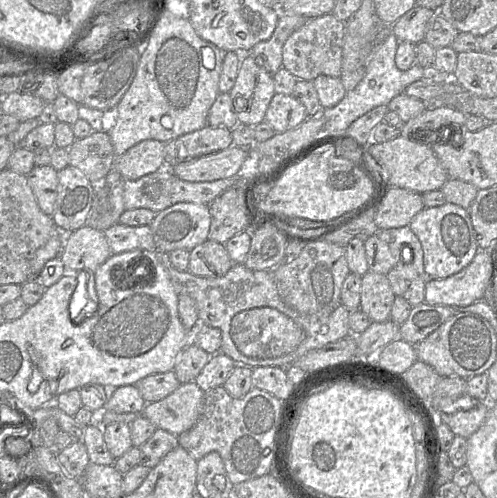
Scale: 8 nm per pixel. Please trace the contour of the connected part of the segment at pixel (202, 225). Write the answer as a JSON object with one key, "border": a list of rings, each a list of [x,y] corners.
{"border":[[[181,202],[157,213],[150,223],[155,249],[169,253],[175,249],[191,251],[195,246],[208,239],[211,224],[209,205]]]}

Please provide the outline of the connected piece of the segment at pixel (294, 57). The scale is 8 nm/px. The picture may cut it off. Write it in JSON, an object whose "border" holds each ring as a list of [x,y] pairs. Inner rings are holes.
{"border":[[[332,13],[307,19],[306,23],[295,30],[282,48],[282,65],[297,80],[313,81],[319,75],[339,77],[342,73],[342,49],[345,35],[345,22],[338,20]]]}

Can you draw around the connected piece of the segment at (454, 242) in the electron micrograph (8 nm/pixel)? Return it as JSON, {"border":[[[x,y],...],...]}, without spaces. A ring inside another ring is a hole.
{"border":[[[446,202],[441,206],[424,207],[408,225],[418,237],[424,253],[424,269],[428,279],[443,279],[458,273],[473,260],[479,247],[468,209]]]}

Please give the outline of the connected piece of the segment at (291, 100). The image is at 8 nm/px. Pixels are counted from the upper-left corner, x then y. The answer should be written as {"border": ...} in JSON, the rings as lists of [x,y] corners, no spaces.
{"border":[[[277,94],[266,110],[265,121],[276,133],[283,133],[301,125],[308,118],[306,108],[292,95]]]}

